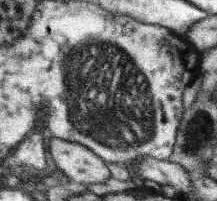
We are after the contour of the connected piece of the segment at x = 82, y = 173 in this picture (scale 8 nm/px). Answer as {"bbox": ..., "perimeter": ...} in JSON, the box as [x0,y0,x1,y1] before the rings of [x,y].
{"bbox":[49,138,111,184],"perimeter":[[[51,138],[49,149],[60,173],[79,184],[103,184],[111,178],[104,159],[81,142]]]}

